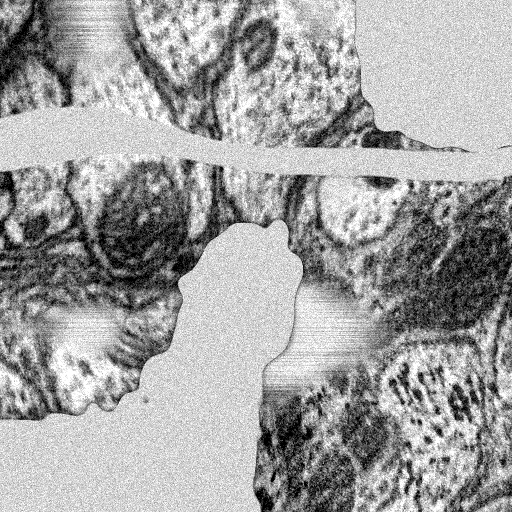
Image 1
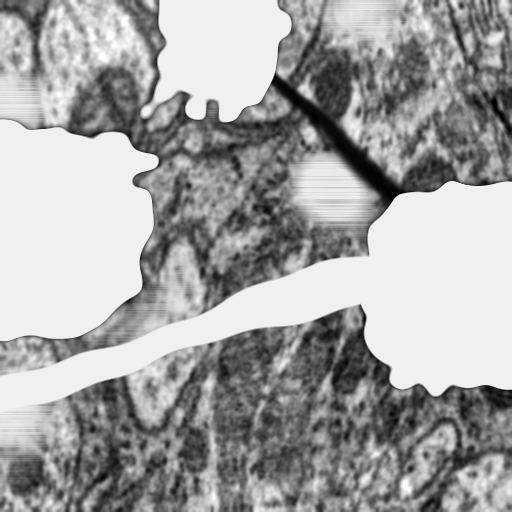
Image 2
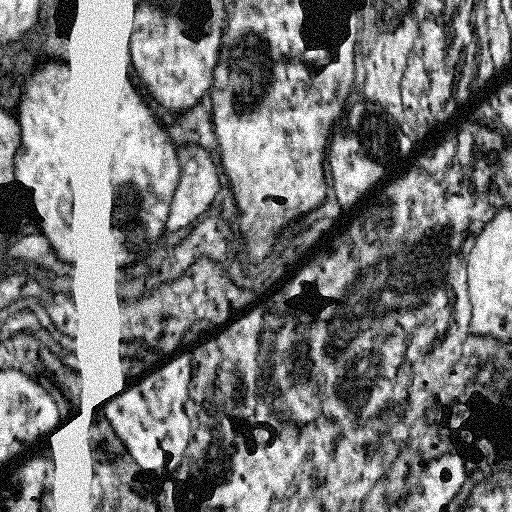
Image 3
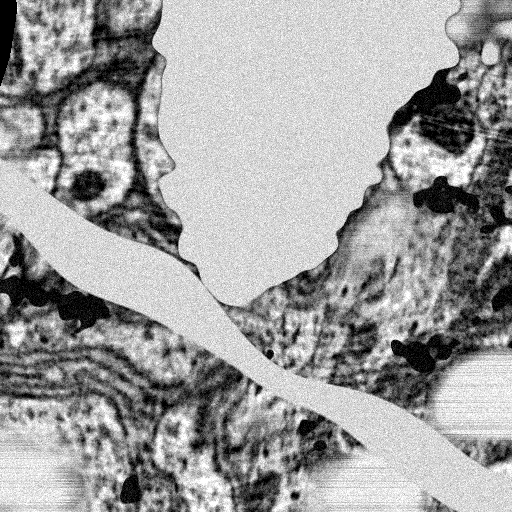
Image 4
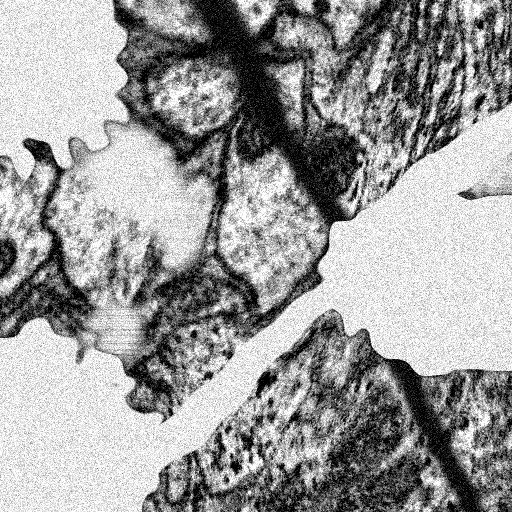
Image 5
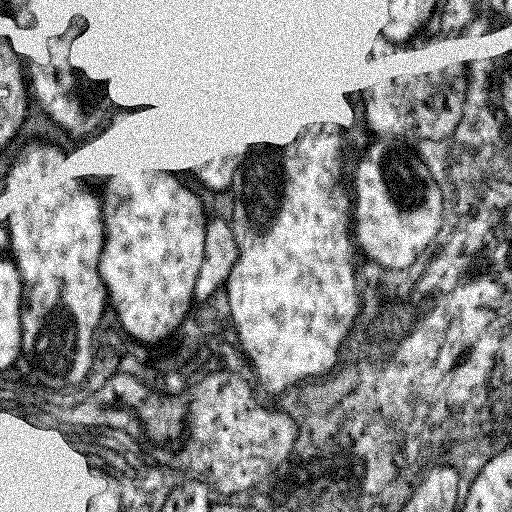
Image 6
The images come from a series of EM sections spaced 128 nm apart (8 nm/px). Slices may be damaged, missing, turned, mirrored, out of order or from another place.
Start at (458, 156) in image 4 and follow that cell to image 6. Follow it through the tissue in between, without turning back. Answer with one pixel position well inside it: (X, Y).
(399, 214)

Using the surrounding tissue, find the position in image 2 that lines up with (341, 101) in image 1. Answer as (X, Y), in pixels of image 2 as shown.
(298, 39)

